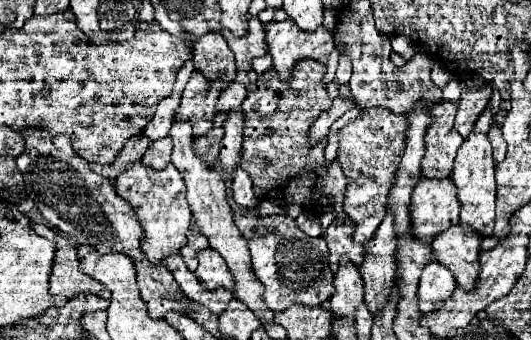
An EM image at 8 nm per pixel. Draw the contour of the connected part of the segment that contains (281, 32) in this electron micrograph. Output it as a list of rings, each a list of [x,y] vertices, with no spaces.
[[[290,18],[266,24],[266,42],[274,58],[274,68],[284,82],[292,76],[292,68],[298,60],[310,56],[326,64],[334,50],[334,34],[324,26],[318,26],[314,32],[304,32]]]

